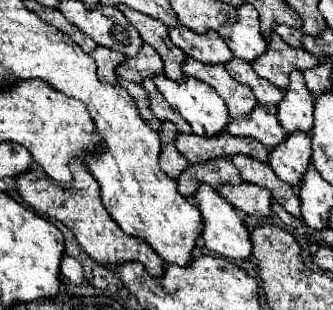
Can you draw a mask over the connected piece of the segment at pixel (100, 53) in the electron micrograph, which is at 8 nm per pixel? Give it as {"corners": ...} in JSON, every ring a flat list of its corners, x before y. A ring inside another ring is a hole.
{"corners":[[97,47,91,55,97,63,97,75,99,75,99,81,107,81,111,85,117,85,117,73,115,73,115,67,121,65,121,61,125,61,125,55,123,53,117,53,113,49,107,49,107,47]]}

